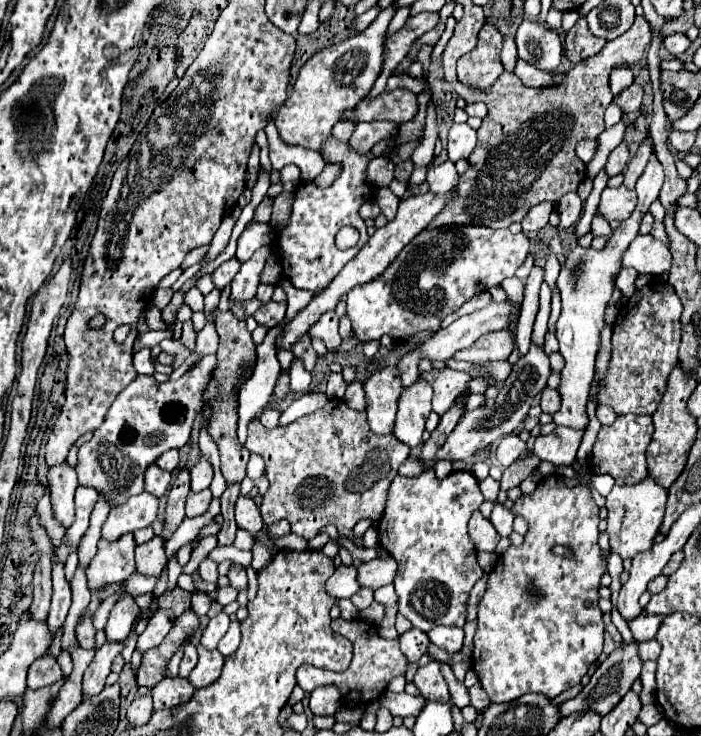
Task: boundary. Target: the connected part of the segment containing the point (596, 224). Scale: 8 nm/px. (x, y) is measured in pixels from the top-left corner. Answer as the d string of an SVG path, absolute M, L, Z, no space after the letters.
M598 215L594 216L591 223L591 229L594 237L604 236L609 239L613 233L609 223Z

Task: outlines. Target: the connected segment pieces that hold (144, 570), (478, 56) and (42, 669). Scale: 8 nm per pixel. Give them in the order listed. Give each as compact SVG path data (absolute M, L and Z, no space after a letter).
M155 536L147 544L137 546L135 550L135 562L137 562L137 572L143 576L159 576L161 570L167 566L167 556L165 556L165 542Z
M485 24L479 32L479 42L477 48L457 62L457 78L465 86L473 86L479 90L491 88L499 74L503 72L501 64L501 48L503 48L503 38L497 32L495 26Z
M47 652L47 656L41 656L41 660L31 664L29 674L27 674L27 686L31 690L51 686L53 682L59 682L59 680L61 680L61 668L49 652Z

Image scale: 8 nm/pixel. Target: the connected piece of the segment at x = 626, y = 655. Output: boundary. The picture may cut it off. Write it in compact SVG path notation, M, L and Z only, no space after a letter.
M621 642L621 648L615 648L609 658L595 670L595 674L591 676L589 684L571 700L561 704L561 716L569 716L573 712L587 712L589 708L593 708L595 712L599 712L601 716L605 716L607 712L611 712L617 702L623 698L623 694L633 686L633 682L639 678L641 672L641 658L637 654L639 644L637 642Z

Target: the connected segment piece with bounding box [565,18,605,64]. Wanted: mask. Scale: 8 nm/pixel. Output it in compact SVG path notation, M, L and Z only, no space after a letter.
M579 18L579 22L567 32L565 38L565 56L577 64L589 56L595 56L605 46L603 38L597 38L589 32L587 20Z

